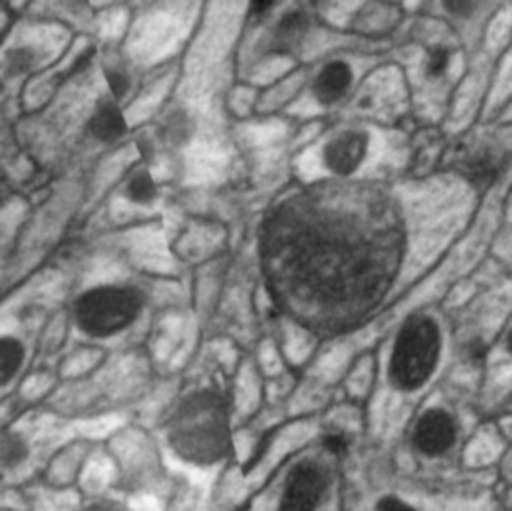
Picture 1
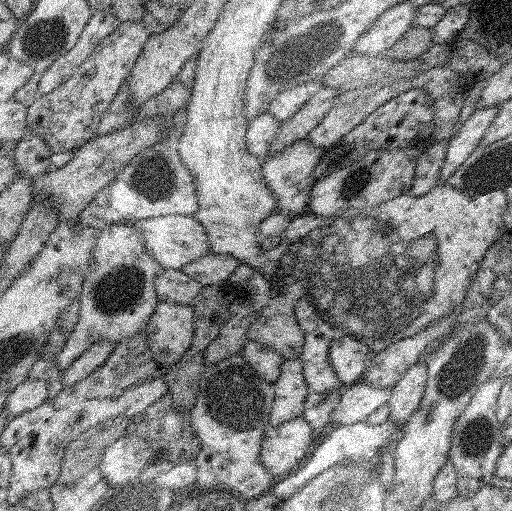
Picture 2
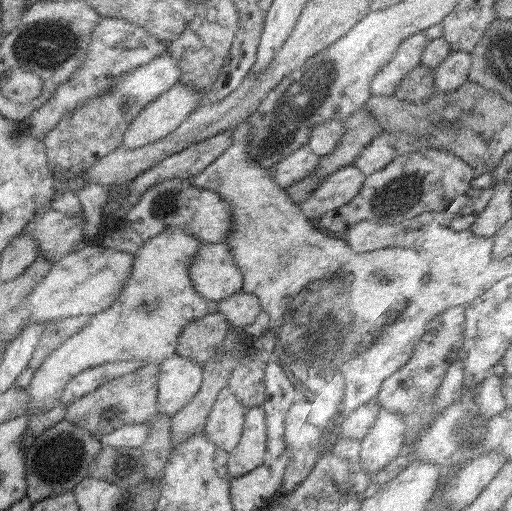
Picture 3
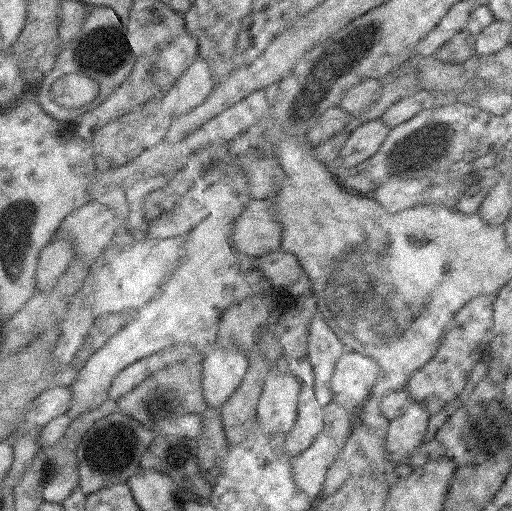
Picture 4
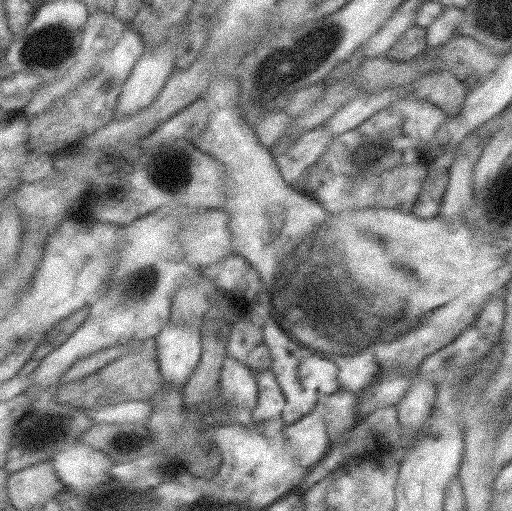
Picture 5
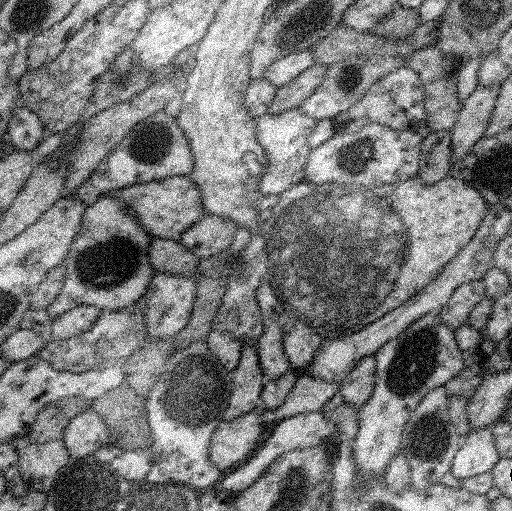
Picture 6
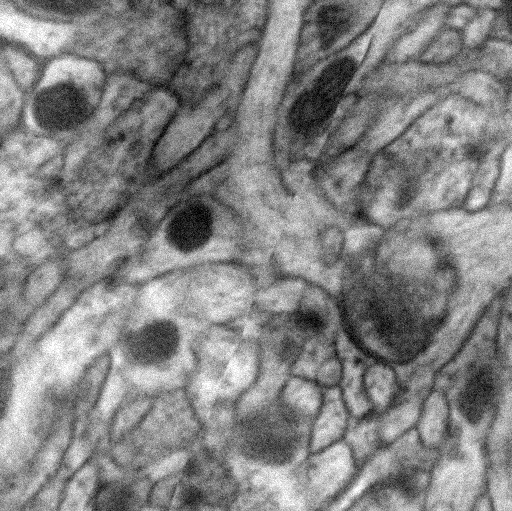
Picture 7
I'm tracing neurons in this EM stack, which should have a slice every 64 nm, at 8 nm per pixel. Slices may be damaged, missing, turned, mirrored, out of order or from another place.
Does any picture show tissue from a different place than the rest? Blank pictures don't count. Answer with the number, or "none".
none

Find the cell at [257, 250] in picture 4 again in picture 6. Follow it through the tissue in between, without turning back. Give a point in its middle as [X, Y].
[165, 208]

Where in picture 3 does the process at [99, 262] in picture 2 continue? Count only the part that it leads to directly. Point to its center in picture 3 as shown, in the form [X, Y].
[163, 297]

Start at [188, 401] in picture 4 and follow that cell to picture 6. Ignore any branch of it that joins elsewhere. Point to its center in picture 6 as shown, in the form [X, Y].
[110, 341]

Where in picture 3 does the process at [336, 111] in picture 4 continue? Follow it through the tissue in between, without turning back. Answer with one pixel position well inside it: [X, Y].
[301, 164]

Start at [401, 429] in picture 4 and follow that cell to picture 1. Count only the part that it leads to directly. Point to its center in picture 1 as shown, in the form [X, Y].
[358, 383]

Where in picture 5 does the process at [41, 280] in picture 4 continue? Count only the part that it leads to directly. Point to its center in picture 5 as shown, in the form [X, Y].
[6, 223]

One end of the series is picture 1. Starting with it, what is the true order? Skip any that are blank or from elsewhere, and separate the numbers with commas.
1, 6, 2, 7, 5, 3, 4

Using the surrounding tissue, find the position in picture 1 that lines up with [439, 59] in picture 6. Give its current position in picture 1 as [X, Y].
[423, 53]

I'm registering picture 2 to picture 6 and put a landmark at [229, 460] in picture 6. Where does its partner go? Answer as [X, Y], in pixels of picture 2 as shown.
[275, 469]

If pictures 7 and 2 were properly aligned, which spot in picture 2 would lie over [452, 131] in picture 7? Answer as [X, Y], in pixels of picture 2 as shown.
[406, 124]

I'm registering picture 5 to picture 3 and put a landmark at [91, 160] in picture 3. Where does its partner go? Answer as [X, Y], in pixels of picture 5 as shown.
[78, 135]

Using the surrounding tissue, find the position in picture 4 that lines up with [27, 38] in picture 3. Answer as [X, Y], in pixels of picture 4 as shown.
[86, 45]

